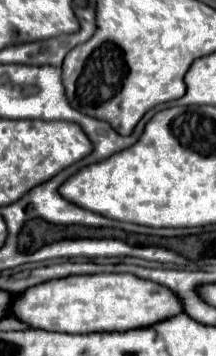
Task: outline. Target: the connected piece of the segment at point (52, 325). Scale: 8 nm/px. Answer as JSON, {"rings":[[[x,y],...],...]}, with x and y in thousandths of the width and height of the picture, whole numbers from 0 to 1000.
{"rings":[[[417,770],[417,775],[315,775],[278,787],[231,787],[185,803],[130,809],[102,826],[102,848],[83,848],[74,893],[111,899],[157,921],[194,916],[194,927],[398,938],[398,933],[593,933],[593,927],[639,927],[676,916],[694,921],[722,904],[759,904],[833,876],[852,876],[852,865],[824,831],[750,798],[657,787],[620,770]]]}

